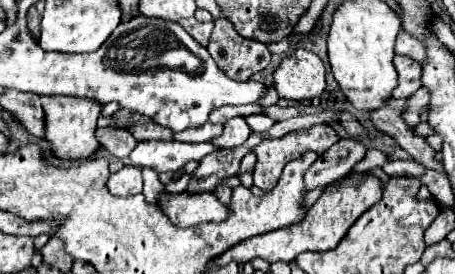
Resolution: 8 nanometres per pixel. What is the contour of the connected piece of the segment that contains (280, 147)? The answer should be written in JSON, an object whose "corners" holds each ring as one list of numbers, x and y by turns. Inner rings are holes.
{"corners":[[323,123,323,125,313,125,311,129,291,131,291,133,283,135,283,137,279,137,279,139,263,139,263,141,261,141,259,145,255,145,255,149,253,149,253,153,257,155,257,165,255,165,255,171,253,171,255,185,261,187,261,189,271,191,271,189,275,187,275,183,279,181,283,167,285,167,289,161,301,157,305,151,315,151,317,155,321,155,321,153,325,153,325,151,327,151,333,143,337,143,337,141,339,141,339,135,337,135,335,129,333,129,331,125,327,125,327,123]]}

